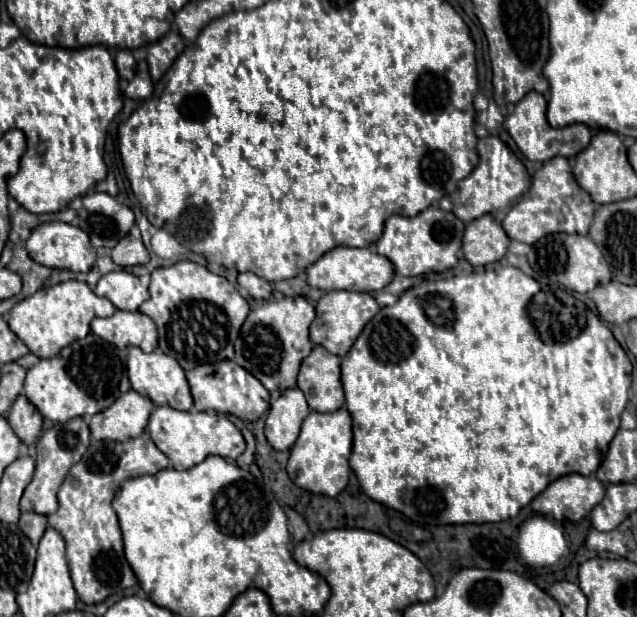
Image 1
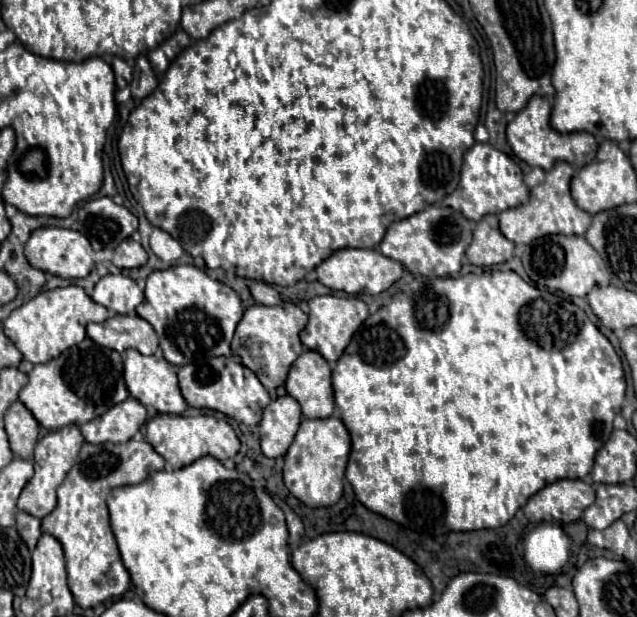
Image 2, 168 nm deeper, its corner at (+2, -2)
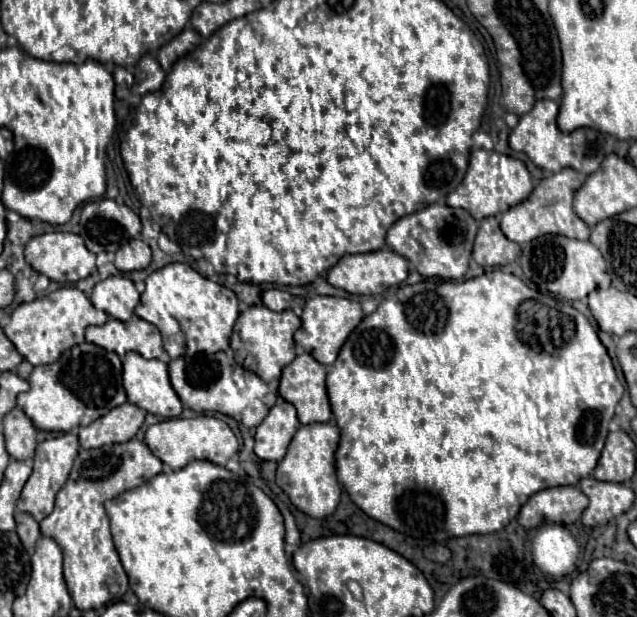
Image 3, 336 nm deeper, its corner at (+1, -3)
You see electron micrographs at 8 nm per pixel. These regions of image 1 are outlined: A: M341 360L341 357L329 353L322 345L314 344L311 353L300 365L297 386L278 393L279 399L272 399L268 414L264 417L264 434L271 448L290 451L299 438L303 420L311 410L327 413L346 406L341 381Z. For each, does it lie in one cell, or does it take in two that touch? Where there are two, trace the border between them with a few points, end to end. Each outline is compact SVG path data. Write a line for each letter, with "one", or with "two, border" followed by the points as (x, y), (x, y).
A: two, border (298, 385), (306, 402), (312, 409)

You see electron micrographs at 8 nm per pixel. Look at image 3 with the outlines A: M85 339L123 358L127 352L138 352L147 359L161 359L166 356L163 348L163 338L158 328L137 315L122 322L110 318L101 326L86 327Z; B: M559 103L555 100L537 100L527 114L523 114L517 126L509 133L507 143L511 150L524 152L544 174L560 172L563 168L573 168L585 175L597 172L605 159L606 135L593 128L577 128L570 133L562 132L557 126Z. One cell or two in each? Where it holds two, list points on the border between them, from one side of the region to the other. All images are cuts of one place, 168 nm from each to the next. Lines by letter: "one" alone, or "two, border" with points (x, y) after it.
A: one
B: one

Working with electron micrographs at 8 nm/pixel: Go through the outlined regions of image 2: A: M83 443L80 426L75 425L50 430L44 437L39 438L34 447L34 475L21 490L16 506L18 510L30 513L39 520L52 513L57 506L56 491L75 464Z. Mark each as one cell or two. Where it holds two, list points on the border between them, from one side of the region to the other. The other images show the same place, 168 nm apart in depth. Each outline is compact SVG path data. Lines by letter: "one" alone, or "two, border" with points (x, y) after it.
A: one

